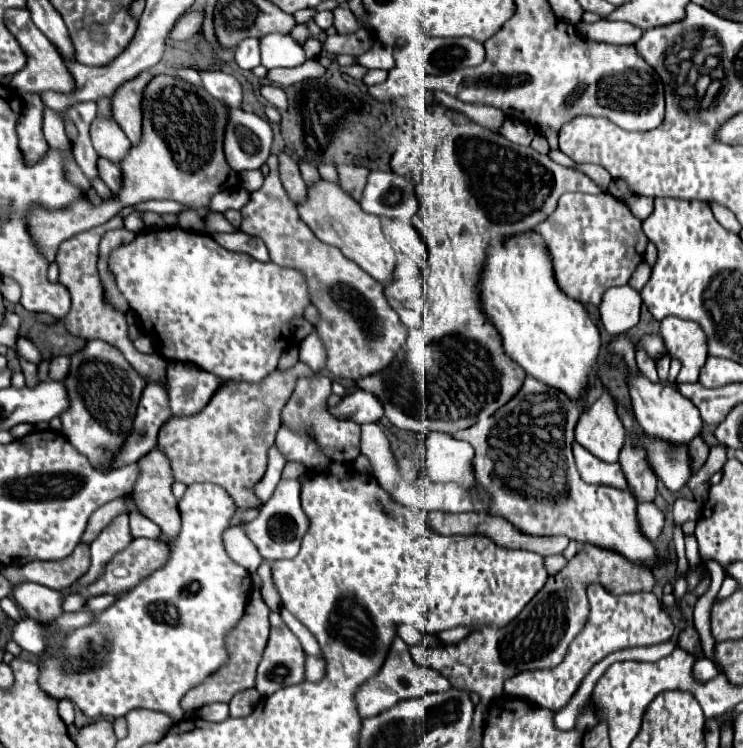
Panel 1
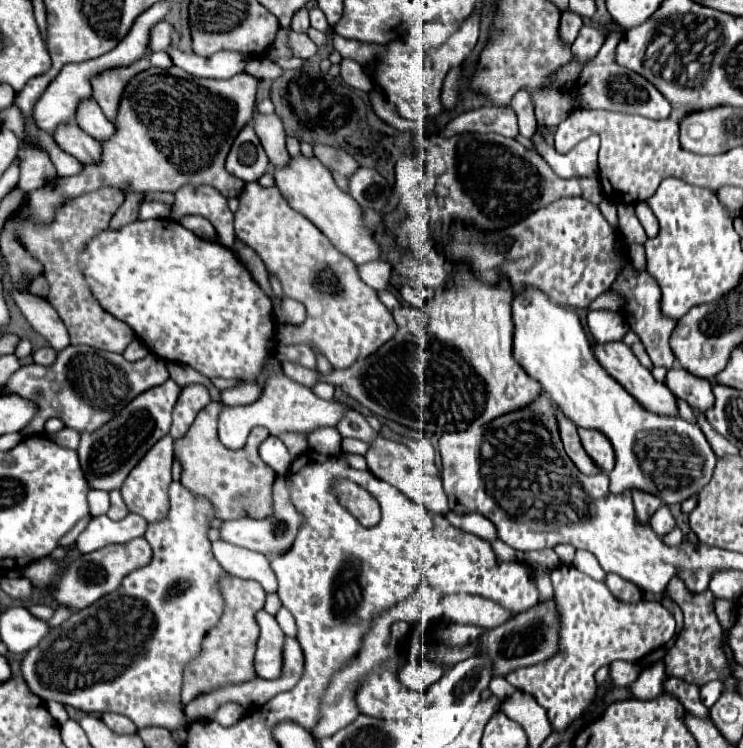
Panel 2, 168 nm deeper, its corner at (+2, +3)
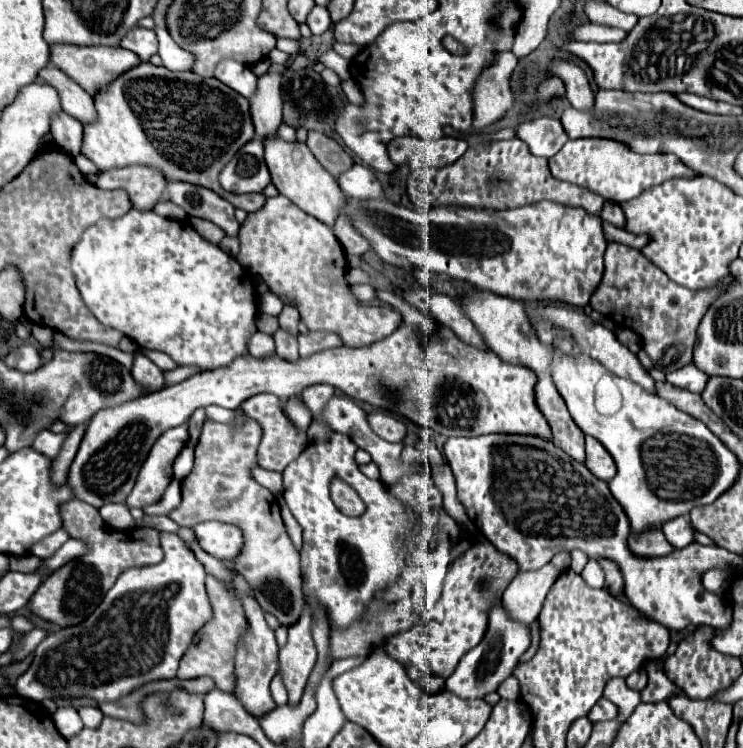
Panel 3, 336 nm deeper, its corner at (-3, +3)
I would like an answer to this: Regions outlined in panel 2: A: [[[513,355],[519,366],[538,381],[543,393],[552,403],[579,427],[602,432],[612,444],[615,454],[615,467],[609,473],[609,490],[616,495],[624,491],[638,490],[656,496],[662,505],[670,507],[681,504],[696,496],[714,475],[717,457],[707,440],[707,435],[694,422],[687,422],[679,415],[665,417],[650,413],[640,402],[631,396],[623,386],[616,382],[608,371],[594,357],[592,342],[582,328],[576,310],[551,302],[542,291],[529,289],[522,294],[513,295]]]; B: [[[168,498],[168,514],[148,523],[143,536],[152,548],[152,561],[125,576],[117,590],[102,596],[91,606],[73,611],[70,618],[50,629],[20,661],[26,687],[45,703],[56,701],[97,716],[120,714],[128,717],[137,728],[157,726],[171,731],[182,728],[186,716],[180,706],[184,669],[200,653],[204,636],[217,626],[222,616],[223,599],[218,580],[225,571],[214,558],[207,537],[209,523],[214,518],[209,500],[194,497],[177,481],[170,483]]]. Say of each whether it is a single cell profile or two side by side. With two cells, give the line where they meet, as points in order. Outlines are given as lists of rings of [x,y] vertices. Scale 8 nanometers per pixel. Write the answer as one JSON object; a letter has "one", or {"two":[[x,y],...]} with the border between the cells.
{"A":"one","B":"one"}

